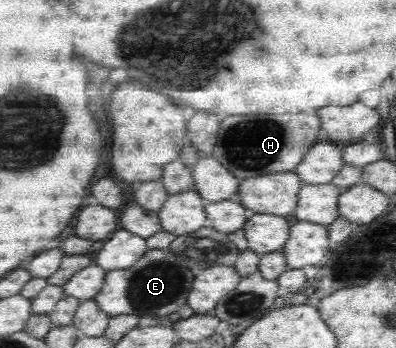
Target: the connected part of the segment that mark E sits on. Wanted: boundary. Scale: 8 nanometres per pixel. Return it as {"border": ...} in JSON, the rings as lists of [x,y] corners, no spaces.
{"border":[[[169,247],[150,248],[128,268],[106,271],[102,286],[92,300],[111,316],[135,314],[138,317],[152,315],[155,318],[170,318],[172,312],[186,304],[193,276],[192,271],[176,258]]]}

